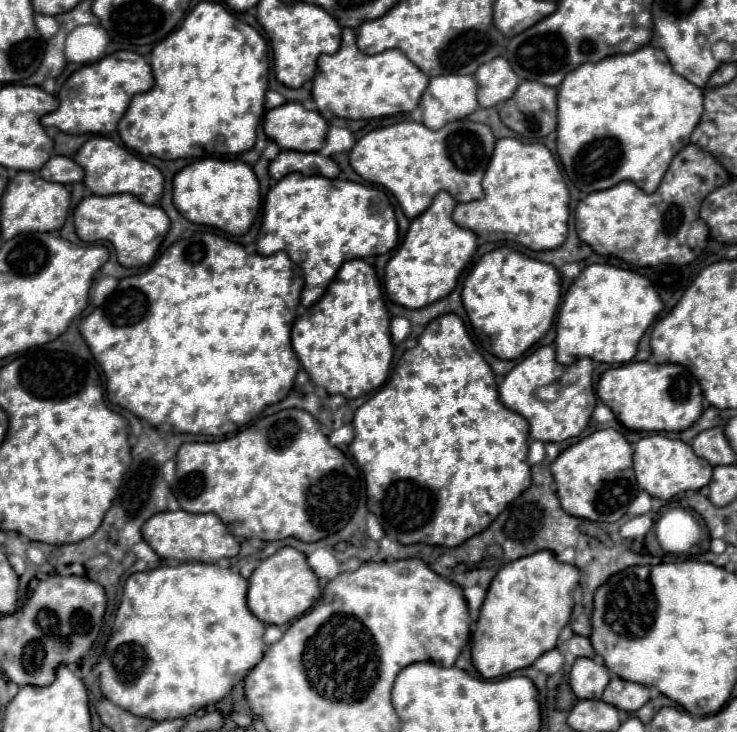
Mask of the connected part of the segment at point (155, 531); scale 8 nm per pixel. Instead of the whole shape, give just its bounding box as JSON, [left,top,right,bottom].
[141,509,239,563]

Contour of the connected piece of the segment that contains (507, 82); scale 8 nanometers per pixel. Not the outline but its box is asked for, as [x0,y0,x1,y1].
[475,57,519,107]

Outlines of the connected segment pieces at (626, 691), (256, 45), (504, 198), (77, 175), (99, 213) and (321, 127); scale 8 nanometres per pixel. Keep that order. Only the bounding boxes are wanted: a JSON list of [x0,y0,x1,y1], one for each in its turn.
[[603,677,651,711],[119,1,270,159],[453,139,569,251],[39,155,85,185],[75,193,169,267],[263,103,329,151]]

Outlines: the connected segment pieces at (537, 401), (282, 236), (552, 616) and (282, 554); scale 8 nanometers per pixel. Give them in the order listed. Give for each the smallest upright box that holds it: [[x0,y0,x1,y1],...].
[[499,345,595,441],[257,173,399,307],[471,551,579,679],[247,547,321,625]]

